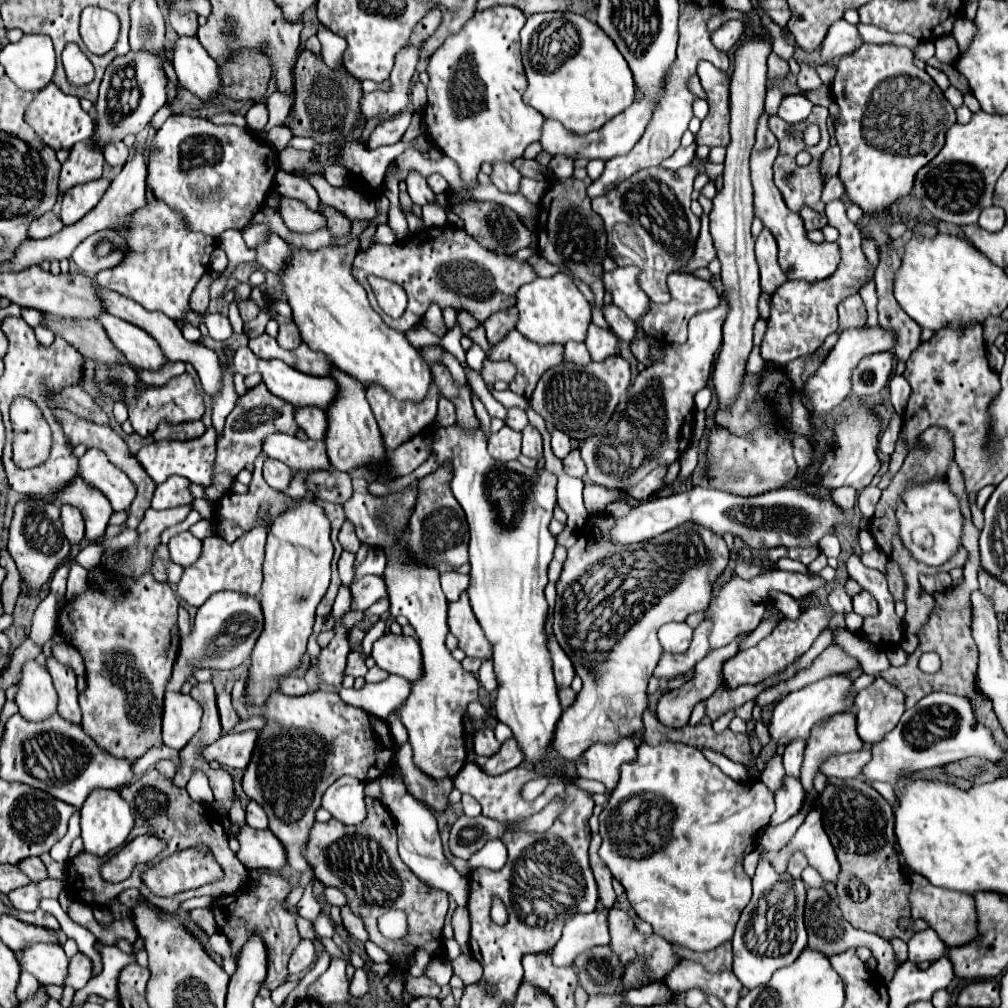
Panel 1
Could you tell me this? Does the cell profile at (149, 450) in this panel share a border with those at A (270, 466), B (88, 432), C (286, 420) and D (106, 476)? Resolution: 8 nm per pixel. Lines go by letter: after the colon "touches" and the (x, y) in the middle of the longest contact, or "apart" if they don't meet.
A: apart
B: touches (145, 470)
C: touches (213, 464)
D: apart

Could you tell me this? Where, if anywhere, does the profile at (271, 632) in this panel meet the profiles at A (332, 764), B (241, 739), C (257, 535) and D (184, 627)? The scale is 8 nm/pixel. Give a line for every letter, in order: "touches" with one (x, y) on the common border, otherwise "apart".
A: touches (268, 697)
B: apart
C: touches (263, 559)
D: apart

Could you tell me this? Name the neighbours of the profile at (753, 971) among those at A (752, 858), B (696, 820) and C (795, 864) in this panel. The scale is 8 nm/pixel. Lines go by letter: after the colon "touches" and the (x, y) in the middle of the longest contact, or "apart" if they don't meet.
A: touches (755, 868)
B: touches (743, 909)
C: touches (792, 877)

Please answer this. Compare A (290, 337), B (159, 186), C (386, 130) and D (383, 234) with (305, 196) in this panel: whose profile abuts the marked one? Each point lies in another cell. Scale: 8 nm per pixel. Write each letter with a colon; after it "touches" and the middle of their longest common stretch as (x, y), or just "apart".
A: apart
B: touches (275, 178)
C: apart
D: apart

